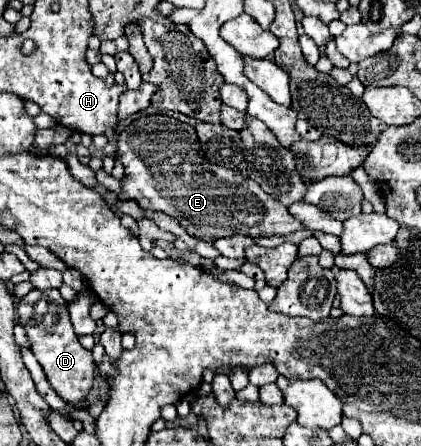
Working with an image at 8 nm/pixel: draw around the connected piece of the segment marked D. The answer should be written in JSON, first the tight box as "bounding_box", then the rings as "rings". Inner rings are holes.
{"bounding_box":[17,289,95,403],"rings":[[[33,289],[31,293],[27,293],[27,297],[19,301],[17,313],[31,341],[31,351],[41,363],[55,393],[67,403],[83,401],[89,395],[89,389],[93,387],[95,363],[93,363],[91,351],[79,345],[79,339],[67,315],[67,303],[61,297],[61,293],[57,289],[45,289],[45,291]]]}

